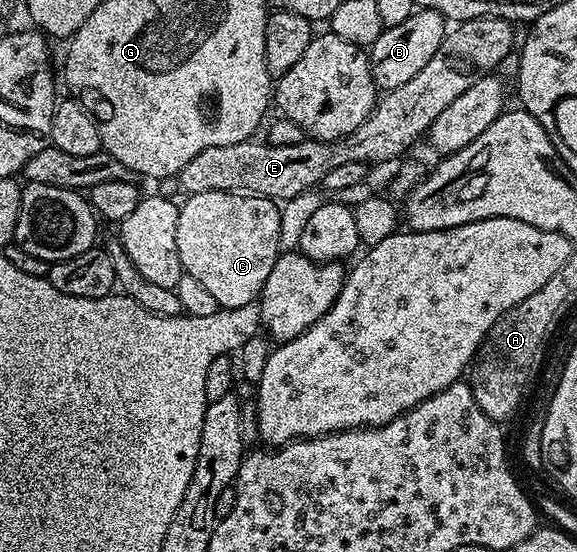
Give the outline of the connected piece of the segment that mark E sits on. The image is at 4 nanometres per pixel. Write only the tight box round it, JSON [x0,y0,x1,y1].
[176,16,516,202]

